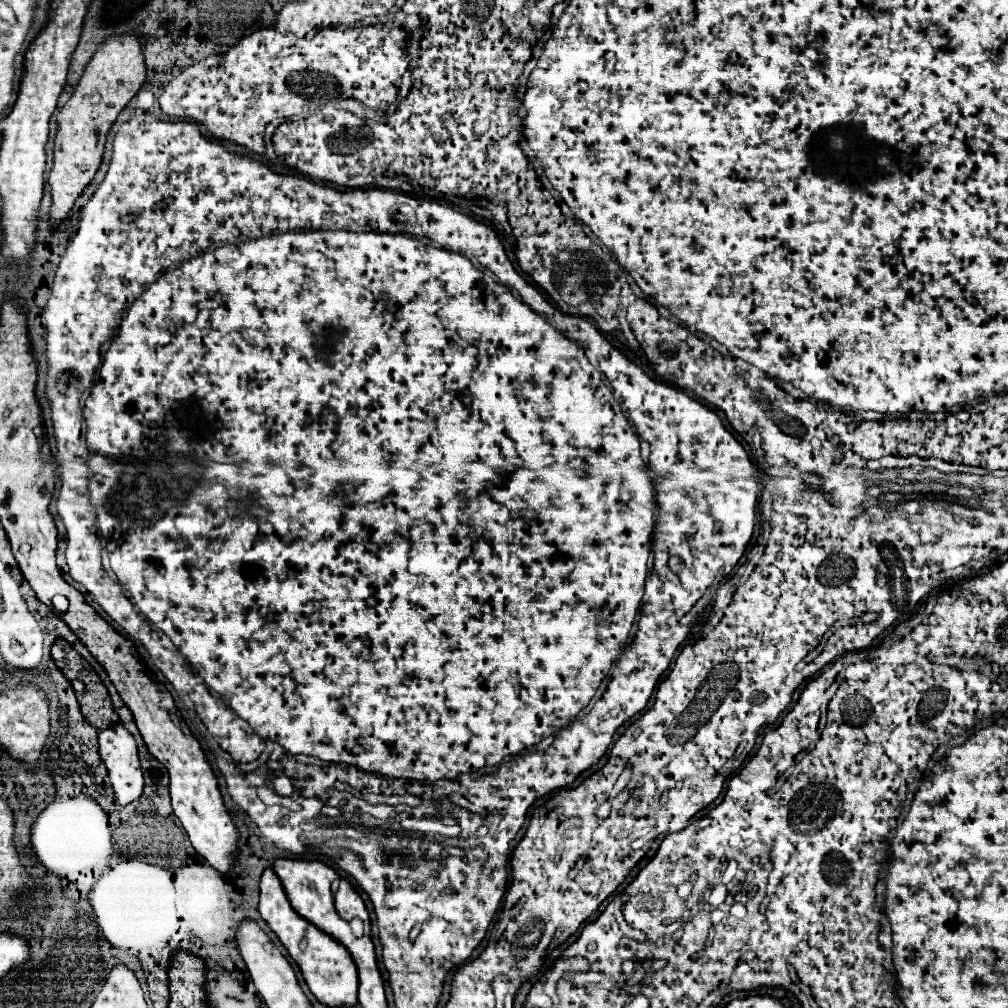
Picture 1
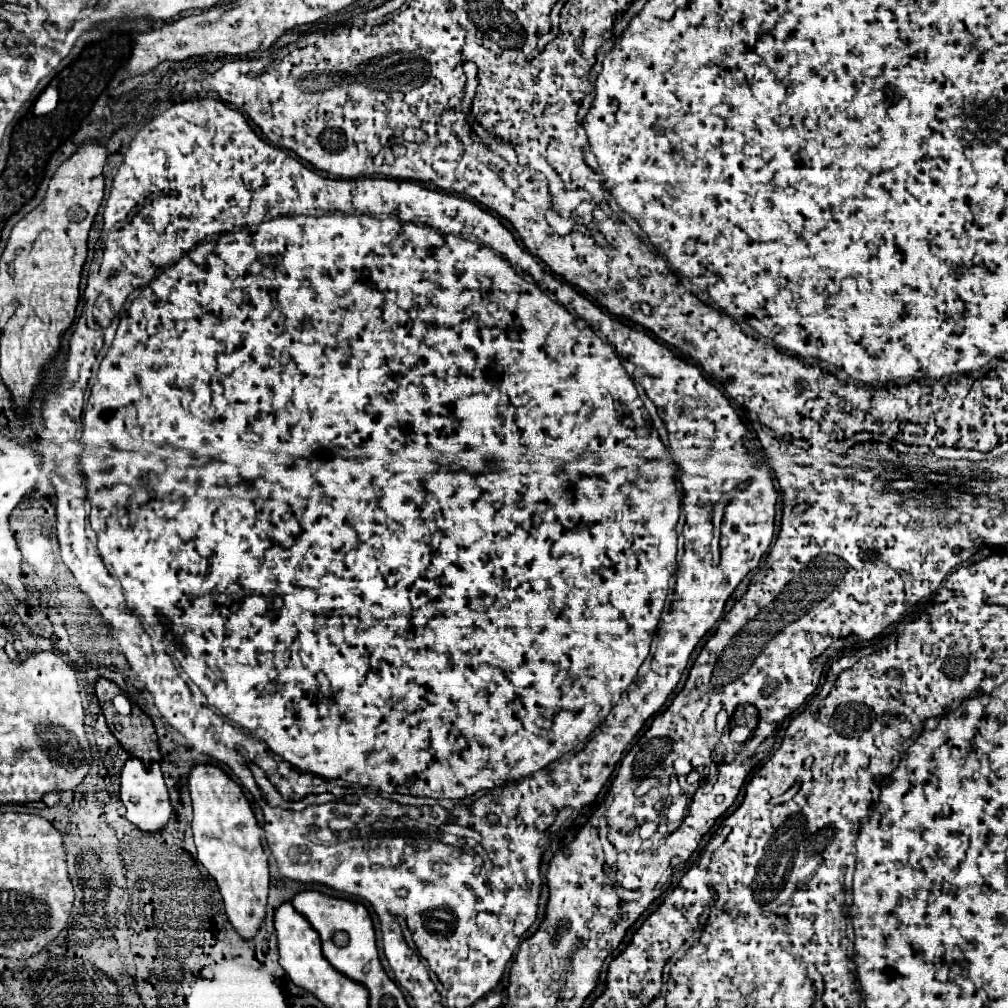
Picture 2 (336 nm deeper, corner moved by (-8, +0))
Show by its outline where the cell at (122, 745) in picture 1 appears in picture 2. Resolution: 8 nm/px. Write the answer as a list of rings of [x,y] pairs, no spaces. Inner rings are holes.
[[[129,758],[121,770],[121,802],[127,808],[127,820],[143,832],[159,832],[167,826],[173,812],[165,780],[157,762],[143,762],[139,758]]]

